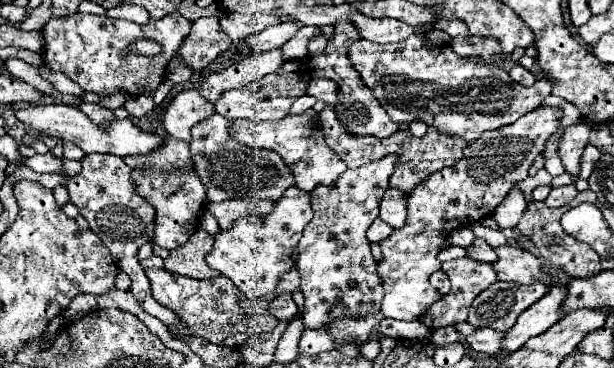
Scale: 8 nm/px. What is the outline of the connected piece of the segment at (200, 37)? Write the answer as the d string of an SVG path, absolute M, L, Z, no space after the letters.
M207 16L191 24L191 32L187 34L187 40L183 40L183 44L179 46L177 54L189 70L197 72L209 66L229 46L231 40L221 30L219 18Z

